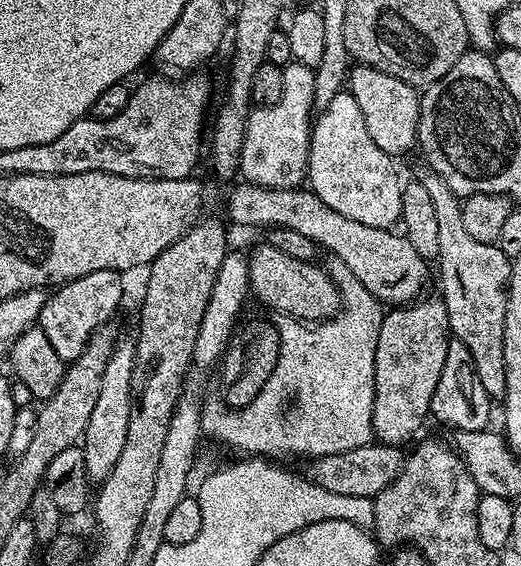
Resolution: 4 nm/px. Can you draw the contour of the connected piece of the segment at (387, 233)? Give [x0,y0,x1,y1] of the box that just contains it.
[229,181,427,307]

